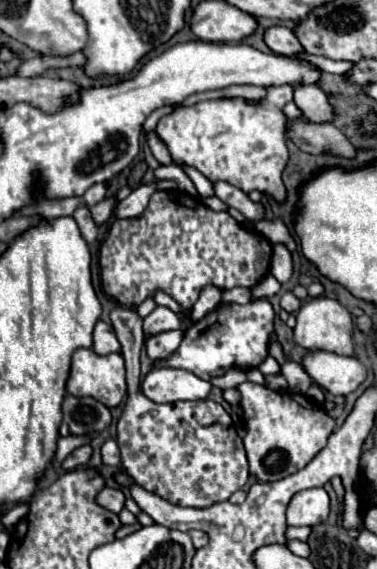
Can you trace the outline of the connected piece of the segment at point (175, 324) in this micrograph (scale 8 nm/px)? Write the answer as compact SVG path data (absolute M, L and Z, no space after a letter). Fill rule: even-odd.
M157 306L145 320L143 320L143 330L145 330L145 338L157 336L161 332L169 332L169 330L181 330L185 332L189 328L189 322L185 322L179 314L171 312L165 306Z

